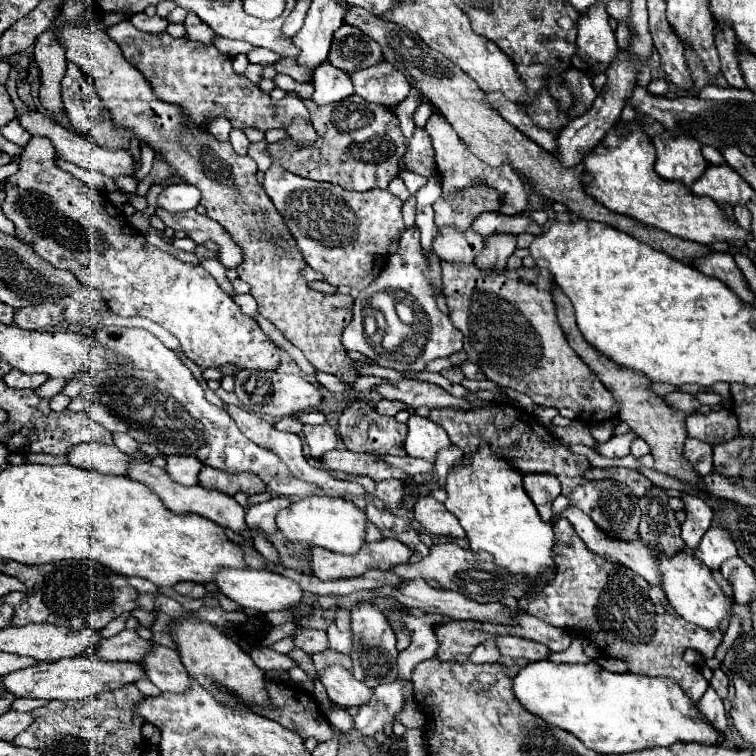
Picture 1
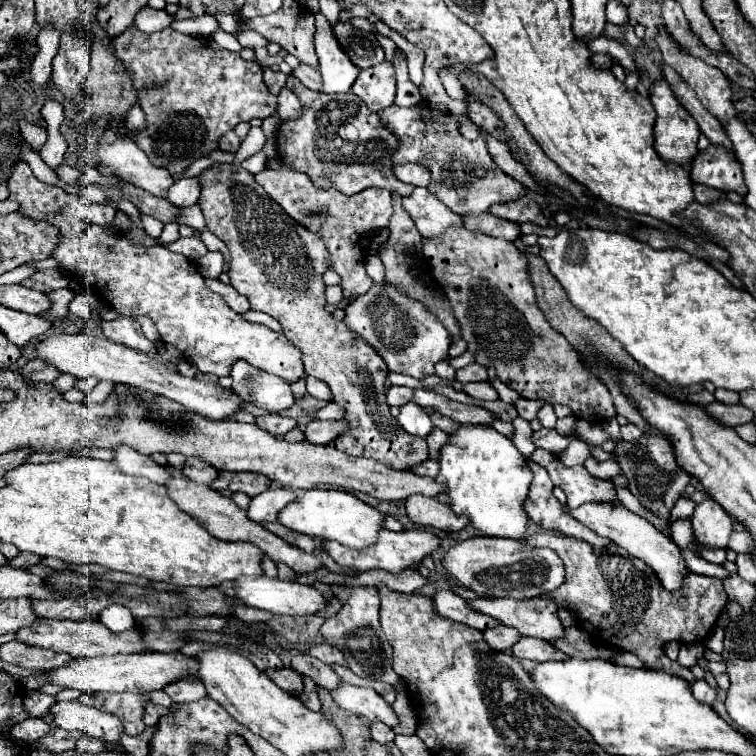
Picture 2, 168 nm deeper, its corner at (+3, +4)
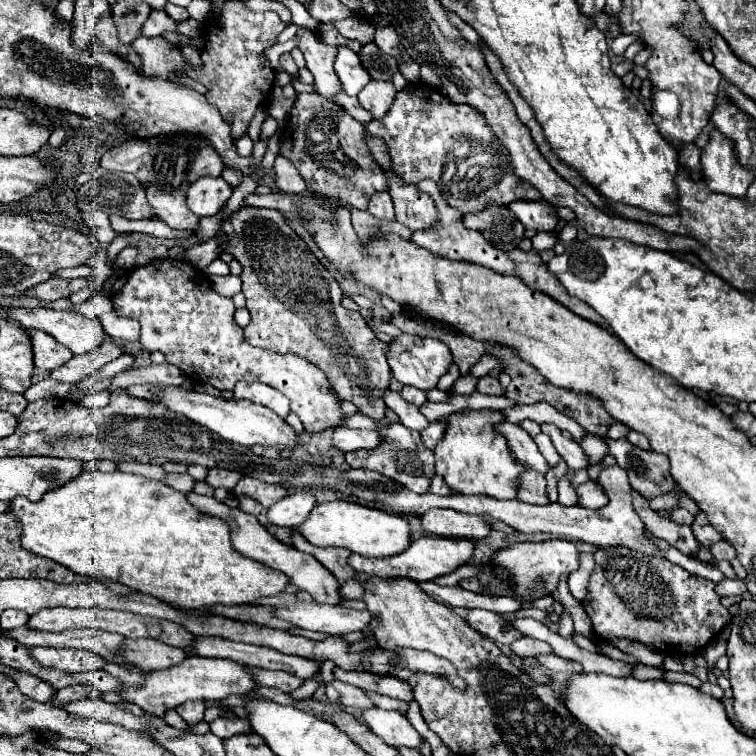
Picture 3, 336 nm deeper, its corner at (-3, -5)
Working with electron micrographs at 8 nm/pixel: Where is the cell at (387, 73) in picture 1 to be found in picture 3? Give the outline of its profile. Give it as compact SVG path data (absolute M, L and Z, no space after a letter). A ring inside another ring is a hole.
M370 81L360 93L358 101L360 105L372 113L374 119L382 119L388 109L392 107L396 97L396 89L392 81Z

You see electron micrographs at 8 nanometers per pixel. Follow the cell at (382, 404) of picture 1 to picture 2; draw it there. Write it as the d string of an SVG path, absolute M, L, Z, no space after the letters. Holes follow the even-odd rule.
M390 386L388 388L388 394L386 394L386 400L388 400L388 406L402 406L406 402L410 402L414 396L414 390L412 388L406 388L406 386Z

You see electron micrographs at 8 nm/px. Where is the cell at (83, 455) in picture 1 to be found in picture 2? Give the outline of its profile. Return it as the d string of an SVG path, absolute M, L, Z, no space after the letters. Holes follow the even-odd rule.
M120 446L114 452L116 452L116 456L114 456L112 464L116 468L120 468L124 474L144 476L144 478L158 482L158 484L166 484L166 480L172 478L164 466L158 466L150 456L142 456L128 446Z

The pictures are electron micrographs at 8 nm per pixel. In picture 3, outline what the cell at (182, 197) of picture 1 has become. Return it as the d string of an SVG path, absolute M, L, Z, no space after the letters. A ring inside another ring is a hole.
M200 177L186 191L186 205L198 217L216 215L232 195L232 187L222 177Z

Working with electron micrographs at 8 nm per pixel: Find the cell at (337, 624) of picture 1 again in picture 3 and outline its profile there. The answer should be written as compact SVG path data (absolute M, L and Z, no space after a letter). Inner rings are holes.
M188 493L186 495L190 505L196 507L200 513L204 515L212 515L212 517L218 517L218 519L224 519L230 527L230 535L232 535L232 547L234 551L240 551L244 557L250 557L250 559L256 559L272 569L278 569L282 571L290 583L294 583L298 589L304 589L308 591L316 601L328 601L328 603L340 603L340 595L338 595L338 581L332 573L328 573L324 569L324 565L318 565L318 561L308 555L308 553L302 553L290 545L284 545L280 543L276 537L272 537L260 523L256 517L240 511L240 509L230 509L228 505L216 501L214 497L208 497L208 495L198 495L198 493Z

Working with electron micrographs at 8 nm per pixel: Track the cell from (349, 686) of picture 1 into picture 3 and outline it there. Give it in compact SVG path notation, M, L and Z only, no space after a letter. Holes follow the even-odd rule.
M372 707L372 709L362 711L362 719L368 725L368 729L372 729L372 733L376 733L382 741L386 741L392 747L406 745L406 747L418 749L422 743L422 737L418 735L418 731L398 711Z

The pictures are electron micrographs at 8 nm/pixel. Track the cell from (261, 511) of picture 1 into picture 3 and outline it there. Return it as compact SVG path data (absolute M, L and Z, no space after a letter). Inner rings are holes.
M306 491L286 495L268 509L268 521L278 527L298 527L308 517L314 503L316 503L314 495Z

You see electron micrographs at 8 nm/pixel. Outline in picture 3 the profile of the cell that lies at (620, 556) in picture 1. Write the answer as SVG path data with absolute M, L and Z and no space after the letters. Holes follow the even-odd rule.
M534 469L524 471L520 477L520 491L518 491L516 499L524 501L524 503L532 503L532 505L550 503L548 495L546 495L546 477L542 473L536 473Z

